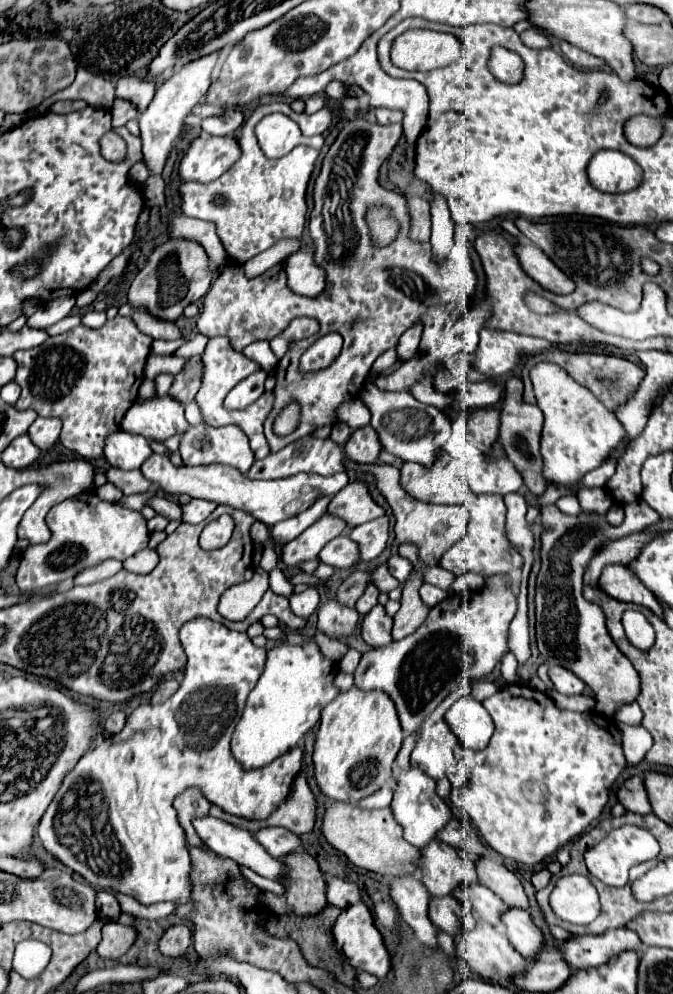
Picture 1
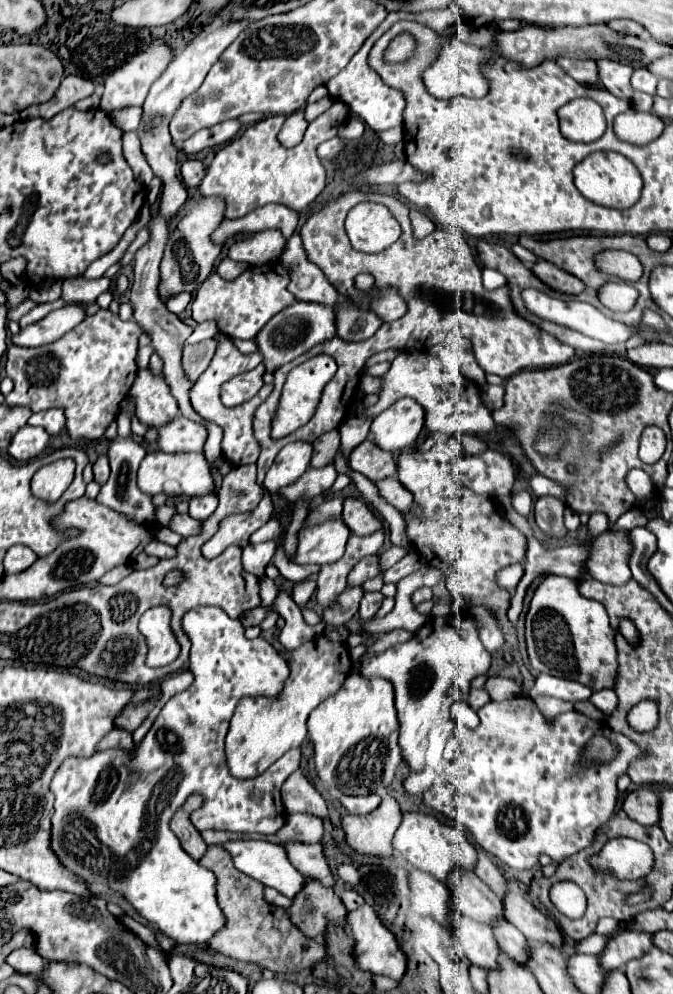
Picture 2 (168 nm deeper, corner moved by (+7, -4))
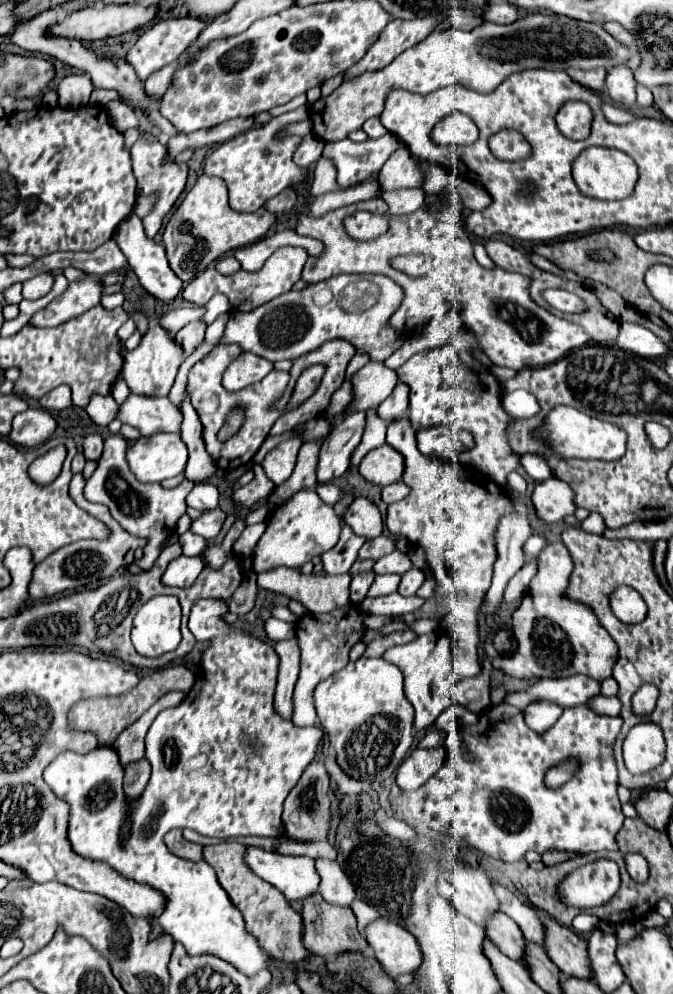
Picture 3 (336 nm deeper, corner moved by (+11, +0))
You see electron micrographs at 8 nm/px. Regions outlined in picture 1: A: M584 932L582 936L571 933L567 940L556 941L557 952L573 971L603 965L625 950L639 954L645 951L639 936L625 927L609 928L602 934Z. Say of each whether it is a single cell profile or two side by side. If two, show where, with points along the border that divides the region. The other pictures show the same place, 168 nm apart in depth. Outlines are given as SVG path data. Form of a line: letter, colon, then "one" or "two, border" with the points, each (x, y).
A: one

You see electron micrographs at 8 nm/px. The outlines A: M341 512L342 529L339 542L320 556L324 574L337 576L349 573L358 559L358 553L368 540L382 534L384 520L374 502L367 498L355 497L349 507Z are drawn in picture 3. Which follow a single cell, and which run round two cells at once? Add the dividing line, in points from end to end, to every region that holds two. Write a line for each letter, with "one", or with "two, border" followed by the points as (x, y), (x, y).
A: two, border (342, 525), (347, 524), (356, 533), (367, 538)

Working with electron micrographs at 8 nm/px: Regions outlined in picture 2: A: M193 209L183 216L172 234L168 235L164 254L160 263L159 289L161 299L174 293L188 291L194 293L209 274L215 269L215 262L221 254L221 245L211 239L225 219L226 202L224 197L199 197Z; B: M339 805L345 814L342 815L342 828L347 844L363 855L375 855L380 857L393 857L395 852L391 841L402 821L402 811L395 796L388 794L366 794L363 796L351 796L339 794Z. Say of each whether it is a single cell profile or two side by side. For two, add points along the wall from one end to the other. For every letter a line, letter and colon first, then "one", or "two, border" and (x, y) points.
A: one
B: two, border (383, 794), (378, 806), (371, 811), (364, 814), (345, 813)

